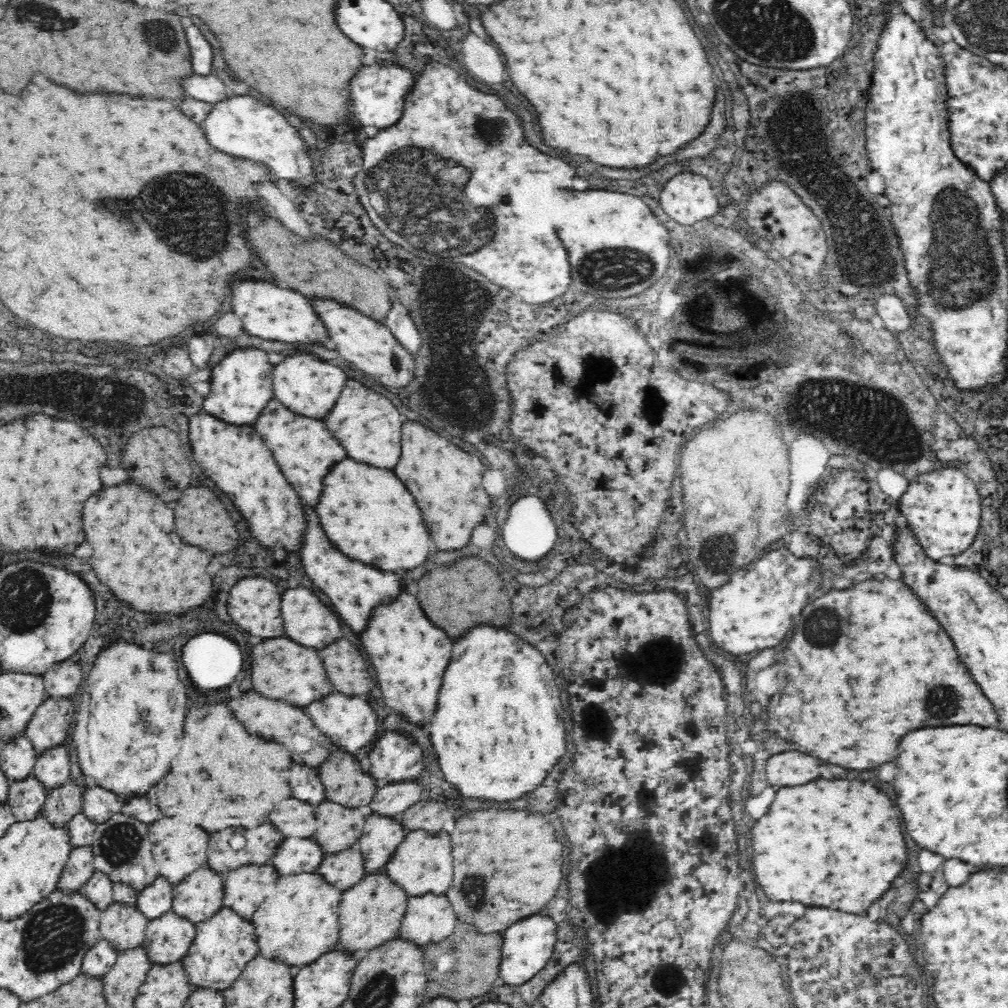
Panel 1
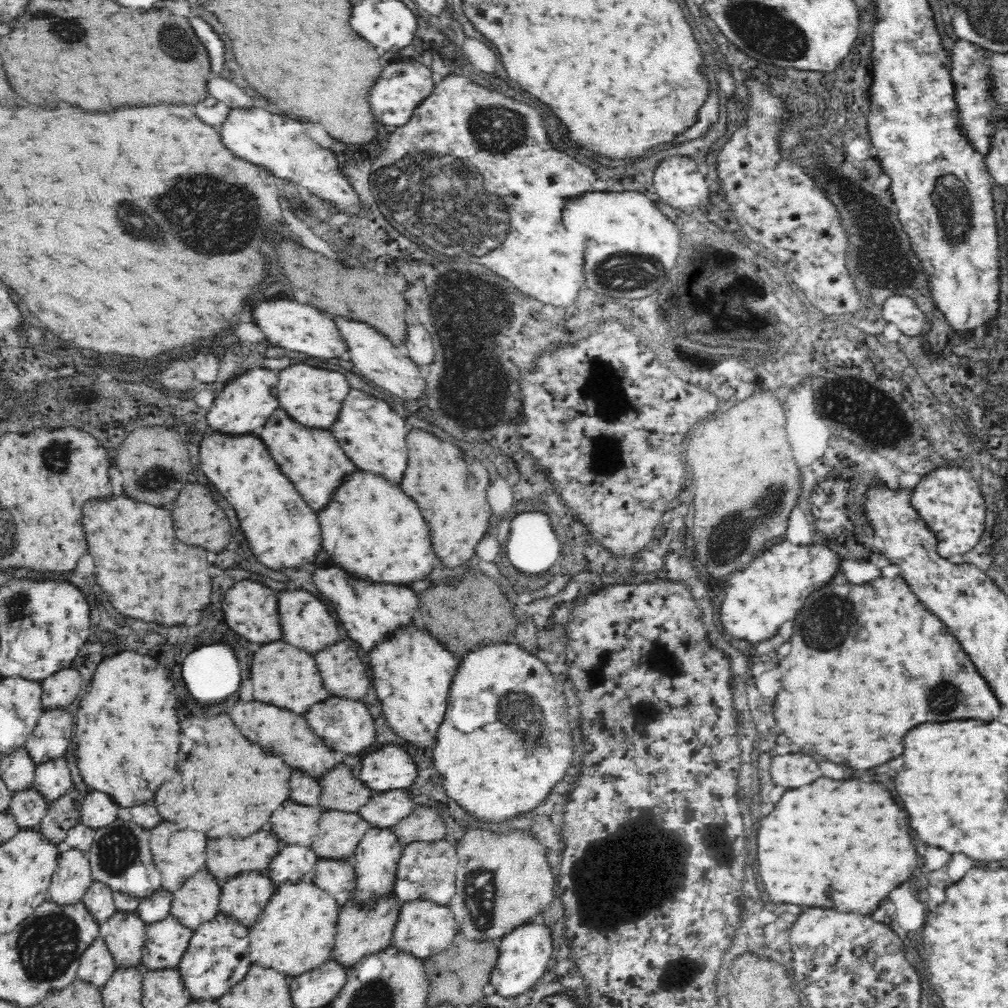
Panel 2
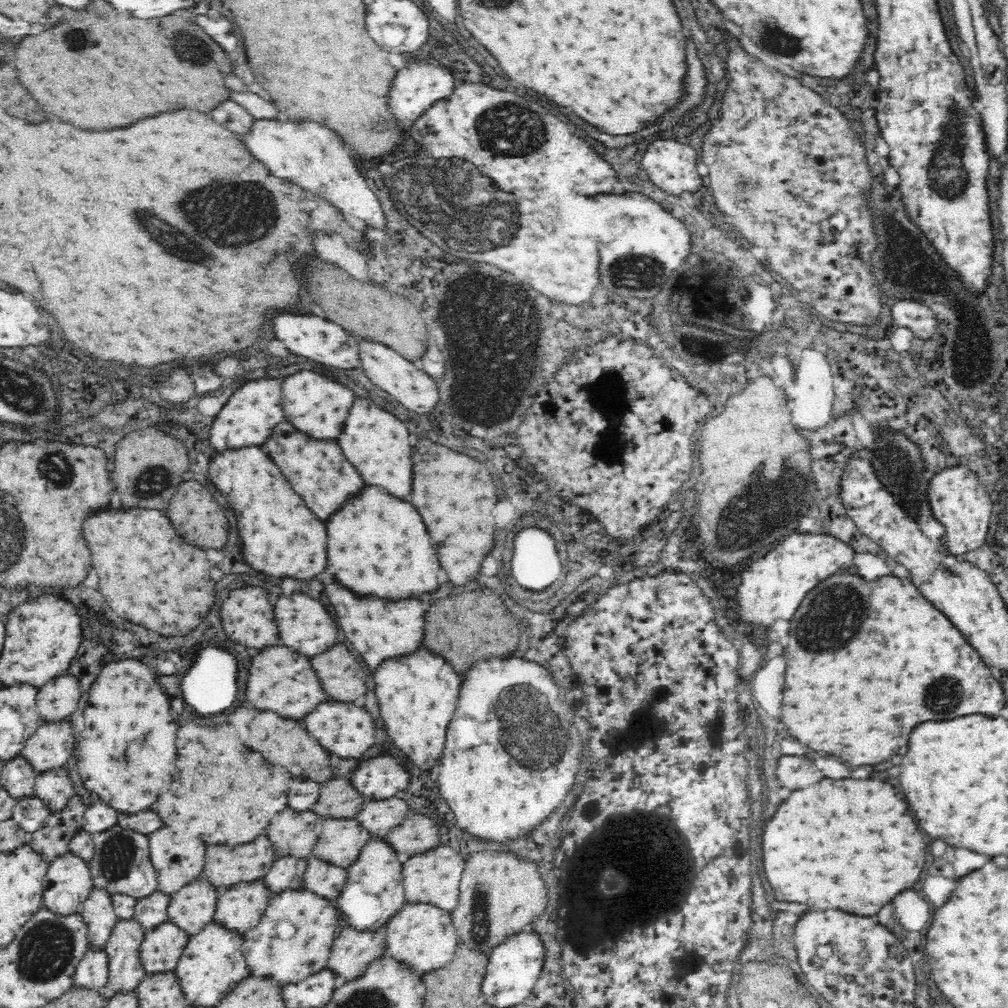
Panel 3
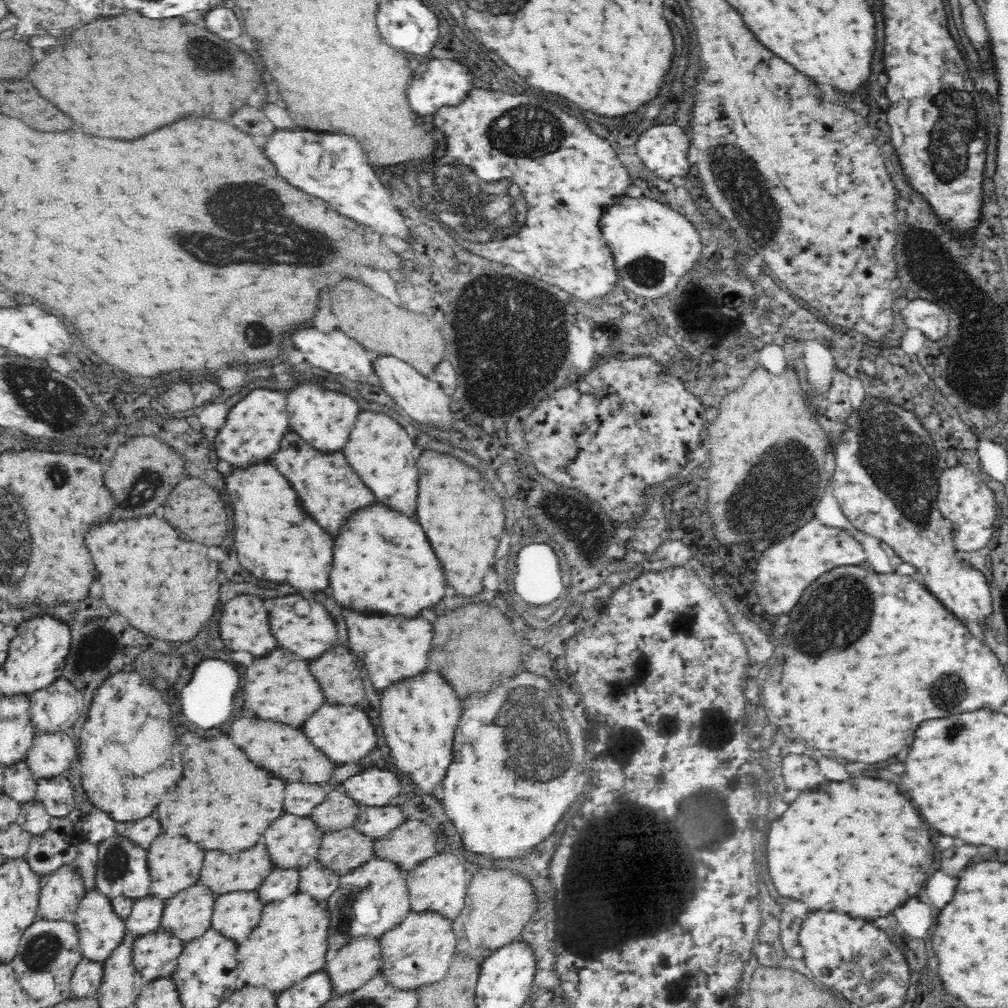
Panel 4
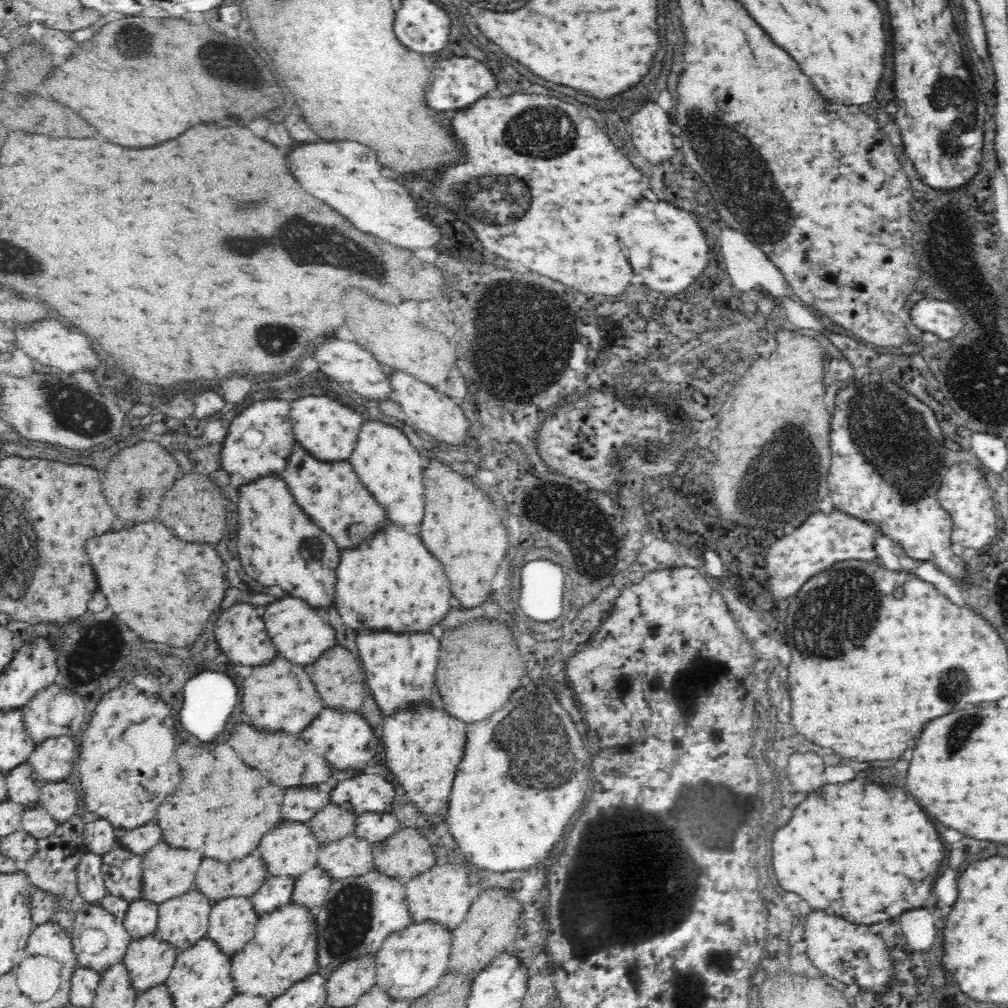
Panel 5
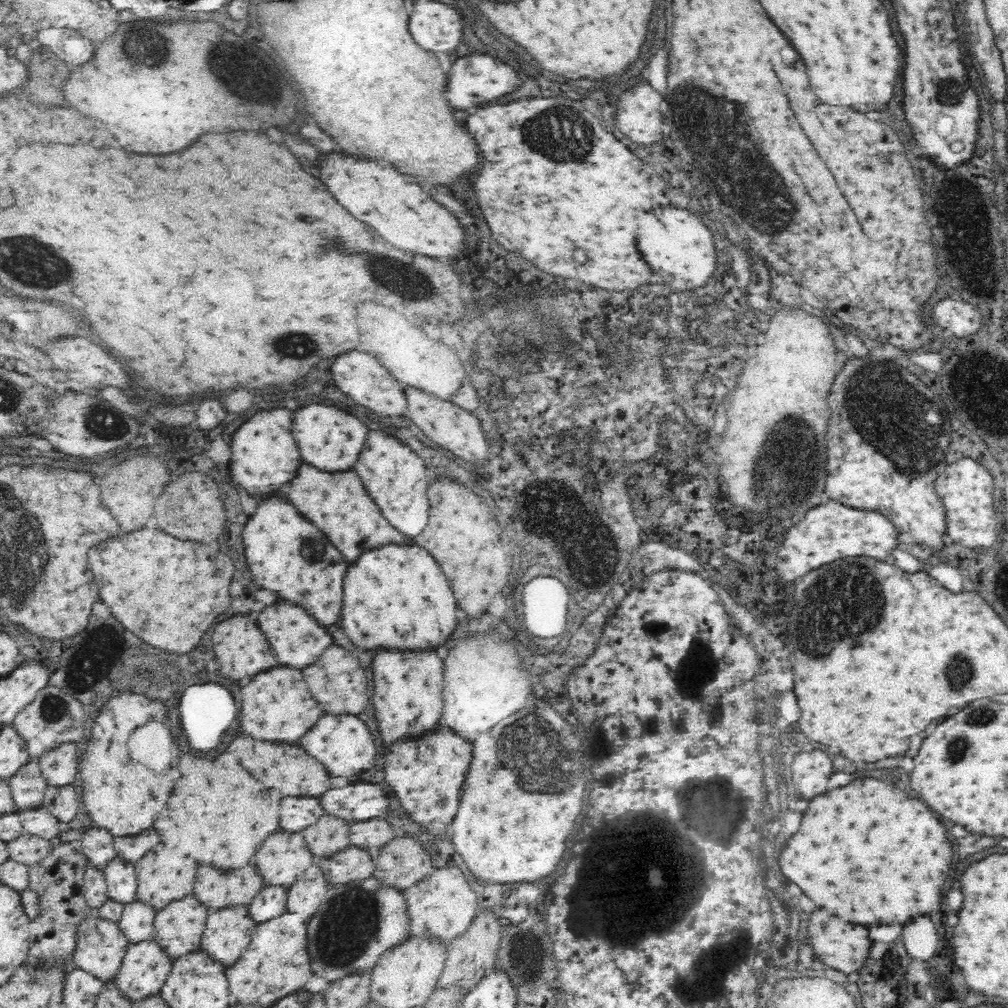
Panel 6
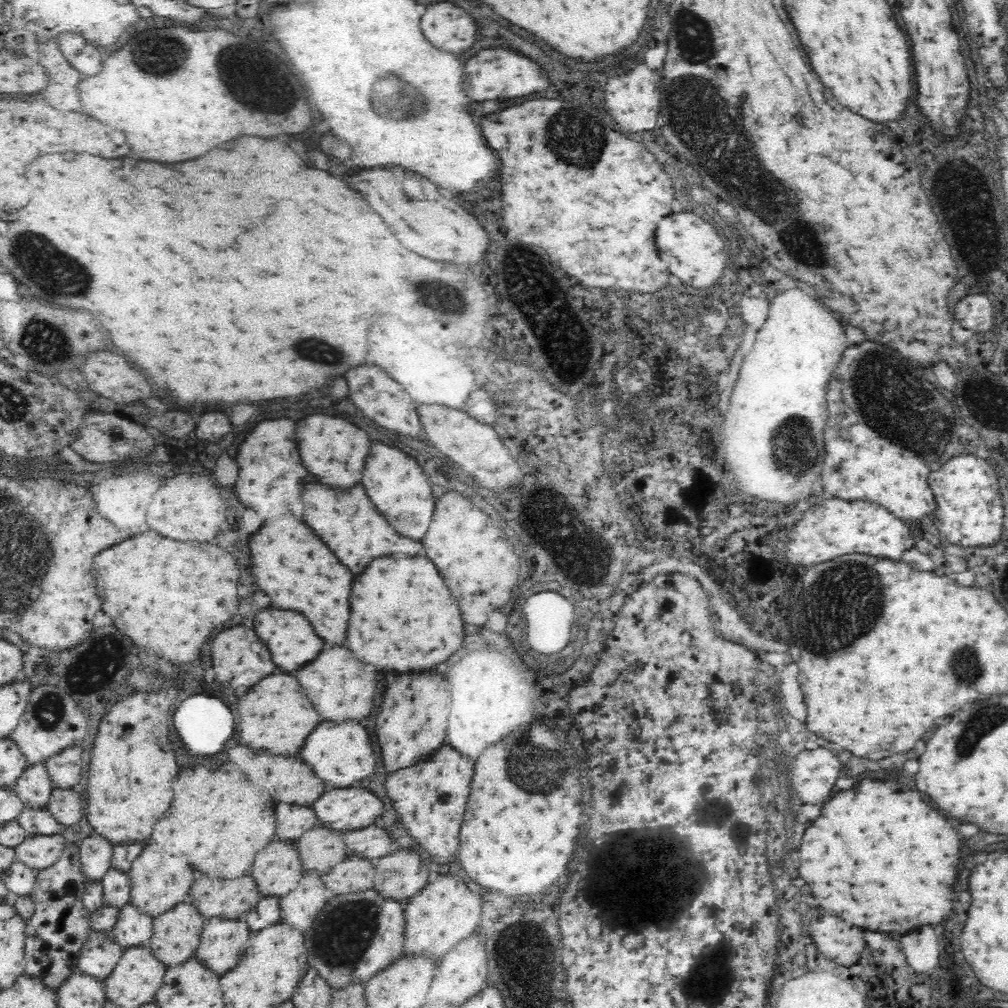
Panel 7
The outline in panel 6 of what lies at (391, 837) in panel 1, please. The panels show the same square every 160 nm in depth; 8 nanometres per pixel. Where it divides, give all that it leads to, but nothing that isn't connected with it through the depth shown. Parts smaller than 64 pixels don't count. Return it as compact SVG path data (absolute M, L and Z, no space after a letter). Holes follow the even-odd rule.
M374 877L360 883L330 885L325 900L309 922L311 972L329 983L344 976L372 972L378 959L400 946L410 934L403 892L382 886Z

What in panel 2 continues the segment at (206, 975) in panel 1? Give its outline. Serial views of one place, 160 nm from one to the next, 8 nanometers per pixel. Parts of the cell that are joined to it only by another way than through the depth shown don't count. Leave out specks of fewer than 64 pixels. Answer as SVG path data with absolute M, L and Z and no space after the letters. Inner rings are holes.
M218 912L212 920L200 924L193 931L192 937L177 966L184 986L192 998L202 998L202 1000L222 998L234 984L238 984L244 978L244 974L250 968L246 952L248 930L234 918L228 918Z

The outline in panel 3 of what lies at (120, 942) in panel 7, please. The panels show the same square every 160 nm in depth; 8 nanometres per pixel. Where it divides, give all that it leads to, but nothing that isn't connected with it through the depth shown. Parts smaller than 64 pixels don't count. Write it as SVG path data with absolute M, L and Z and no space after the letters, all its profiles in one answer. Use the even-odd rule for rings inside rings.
M156 891L137 899L133 919L143 930L149 930L167 922L167 906L170 895Z

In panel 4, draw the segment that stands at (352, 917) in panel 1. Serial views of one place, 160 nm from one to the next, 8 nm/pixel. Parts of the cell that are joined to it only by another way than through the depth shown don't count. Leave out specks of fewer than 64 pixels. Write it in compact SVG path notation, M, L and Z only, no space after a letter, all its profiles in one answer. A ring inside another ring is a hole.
M362 937L350 940L346 950L338 950L324 970L329 976L332 996L350 994L362 988L378 975L381 968L381 948L377 940Z

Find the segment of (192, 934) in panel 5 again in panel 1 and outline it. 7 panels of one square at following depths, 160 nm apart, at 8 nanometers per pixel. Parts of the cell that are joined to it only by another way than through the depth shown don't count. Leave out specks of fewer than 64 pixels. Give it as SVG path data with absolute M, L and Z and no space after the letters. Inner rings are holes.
M198 870L186 880L173 885L170 910L192 924L212 918L224 908L224 880L212 870Z

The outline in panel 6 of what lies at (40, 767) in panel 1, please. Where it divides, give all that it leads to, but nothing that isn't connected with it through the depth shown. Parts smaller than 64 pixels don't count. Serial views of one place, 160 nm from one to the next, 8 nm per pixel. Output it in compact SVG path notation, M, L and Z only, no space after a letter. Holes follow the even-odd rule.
M48 785L42 808L52 813L60 822L70 822L78 814L80 798L72 785Z

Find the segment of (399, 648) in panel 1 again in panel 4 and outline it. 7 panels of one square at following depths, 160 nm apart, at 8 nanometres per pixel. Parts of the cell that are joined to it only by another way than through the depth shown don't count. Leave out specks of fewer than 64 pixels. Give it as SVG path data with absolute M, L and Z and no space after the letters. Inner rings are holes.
M427 669L424 675L415 680L406 679L398 684L396 688L392 688L390 692L386 692L382 696L382 730L384 730L384 740L390 746L392 752L392 760L394 766L398 768L398 772L408 774L408 778L412 780L414 786L418 786L420 794L434 794L434 790L440 786L440 782L446 778L446 772L450 768L452 762L452 746L454 746L454 732L456 726L462 718L462 710L460 710L460 701L455 692L446 684L446 681L436 672Z

